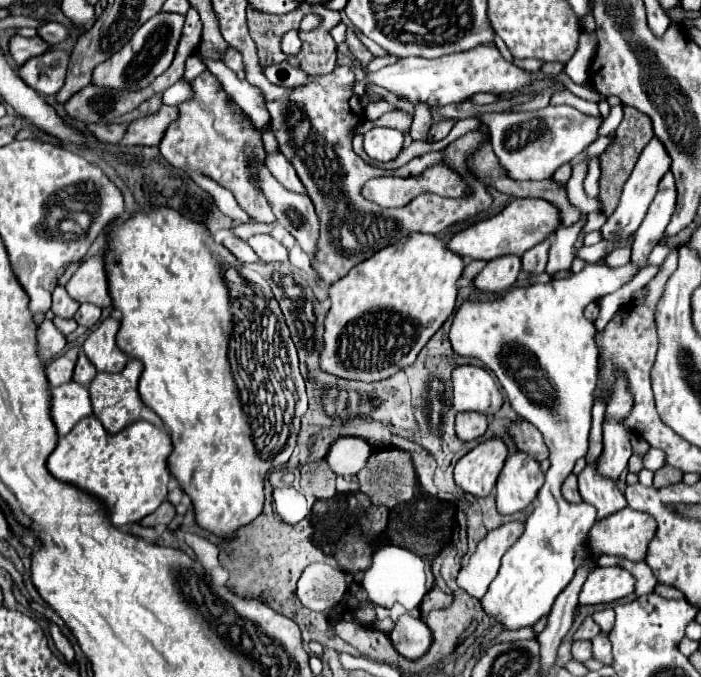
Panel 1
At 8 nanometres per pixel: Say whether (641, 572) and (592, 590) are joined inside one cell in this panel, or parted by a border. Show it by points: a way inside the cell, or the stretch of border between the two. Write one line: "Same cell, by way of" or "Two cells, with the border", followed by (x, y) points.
Two cells, with the border (618, 565), (621, 568), (628, 570), (633, 575), (633, 578), (635, 578), (634, 592)

